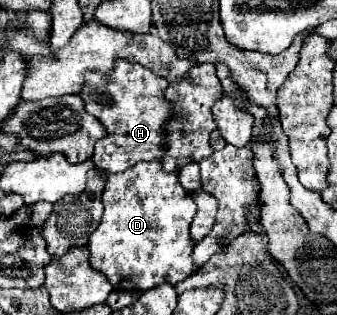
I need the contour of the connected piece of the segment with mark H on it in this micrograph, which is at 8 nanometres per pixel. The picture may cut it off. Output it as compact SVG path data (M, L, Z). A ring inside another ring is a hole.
M122 59L114 65L114 79L98 79L98 75L86 75L86 87L82 89L82 99L86 111L94 115L108 131L94 147L92 161L98 169L106 173L122 173L138 161L160 161L166 155L166 123L174 115L174 103L164 97L166 79Z

